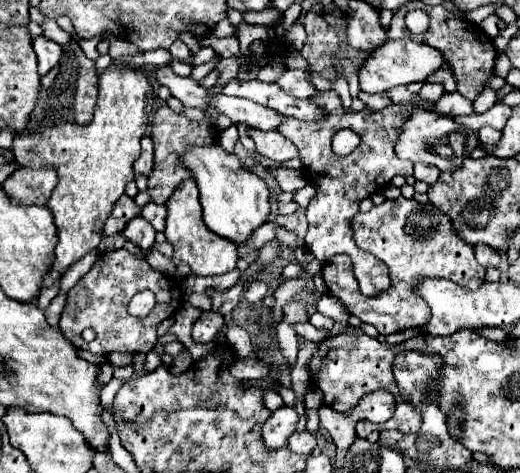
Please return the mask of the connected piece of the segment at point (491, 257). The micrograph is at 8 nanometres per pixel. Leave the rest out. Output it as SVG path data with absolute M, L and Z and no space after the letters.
M478 244L478 246L474 246L474 250L476 250L476 260L482 264L482 266L498 266L498 262L500 262L500 254L496 252L496 248L492 248L492 246L486 246L486 244Z

